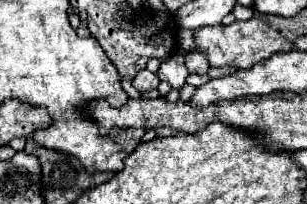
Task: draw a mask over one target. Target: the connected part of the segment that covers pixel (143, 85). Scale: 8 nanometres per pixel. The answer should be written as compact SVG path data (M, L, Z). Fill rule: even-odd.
M141 69L137 75L135 75L135 89L145 93L145 91L151 91L151 89L157 89L159 85L159 77L147 69Z

